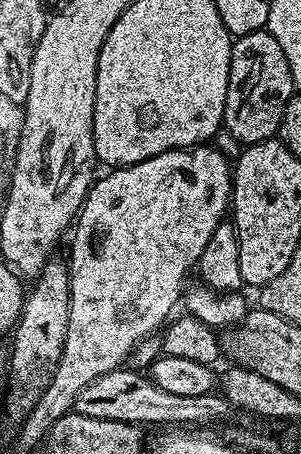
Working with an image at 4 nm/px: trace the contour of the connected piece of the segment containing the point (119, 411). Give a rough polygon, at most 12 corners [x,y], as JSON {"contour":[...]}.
{"contour":[[136,368],[98,376],[75,413],[164,428],[233,417],[219,392],[174,396]]}

